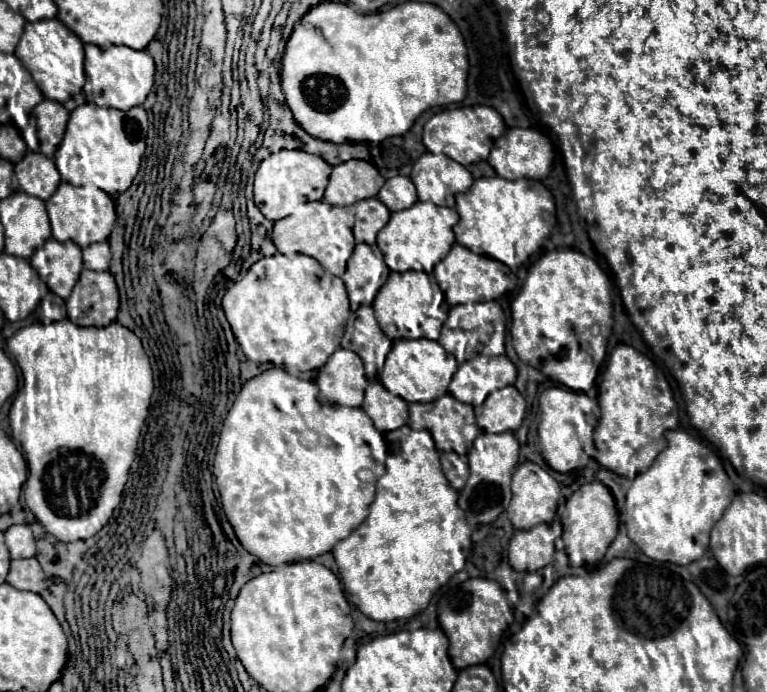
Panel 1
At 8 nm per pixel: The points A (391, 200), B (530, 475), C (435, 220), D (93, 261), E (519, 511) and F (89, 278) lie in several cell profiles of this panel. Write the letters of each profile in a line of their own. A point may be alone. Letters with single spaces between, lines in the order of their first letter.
A
B E
C
D
F

